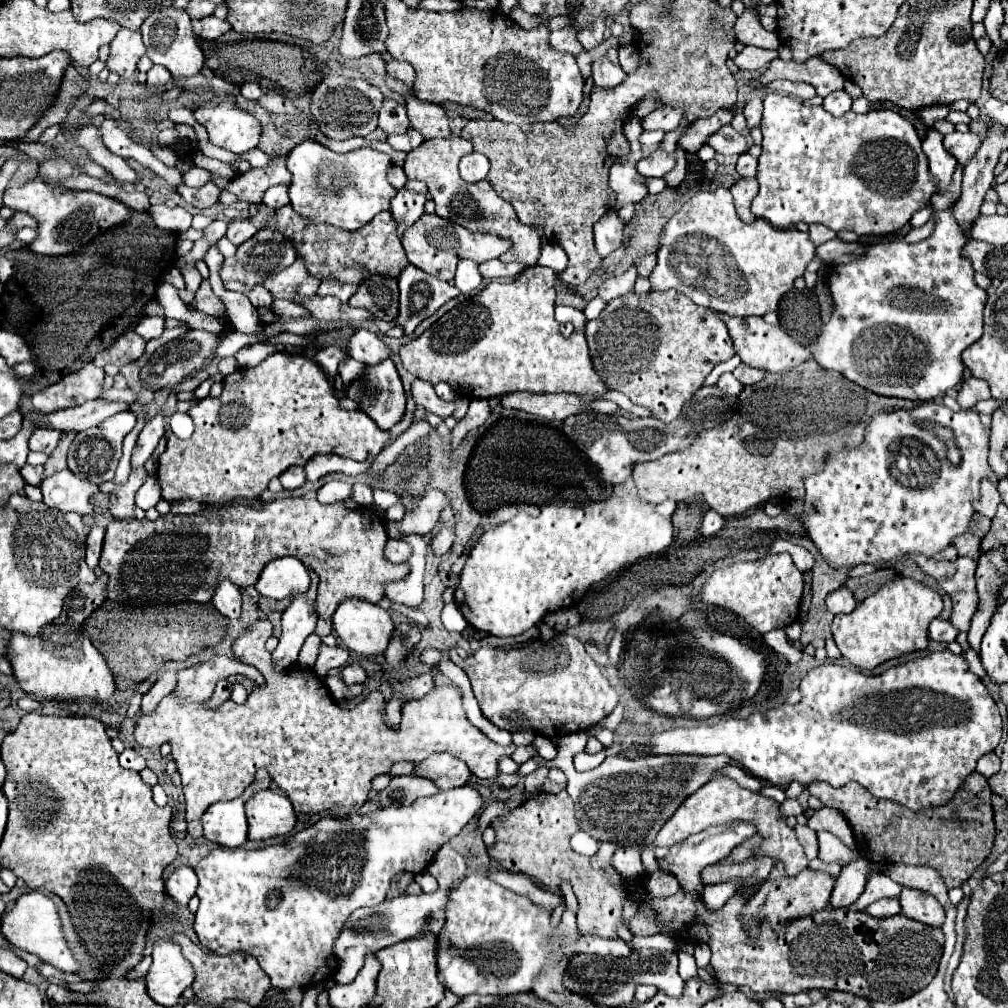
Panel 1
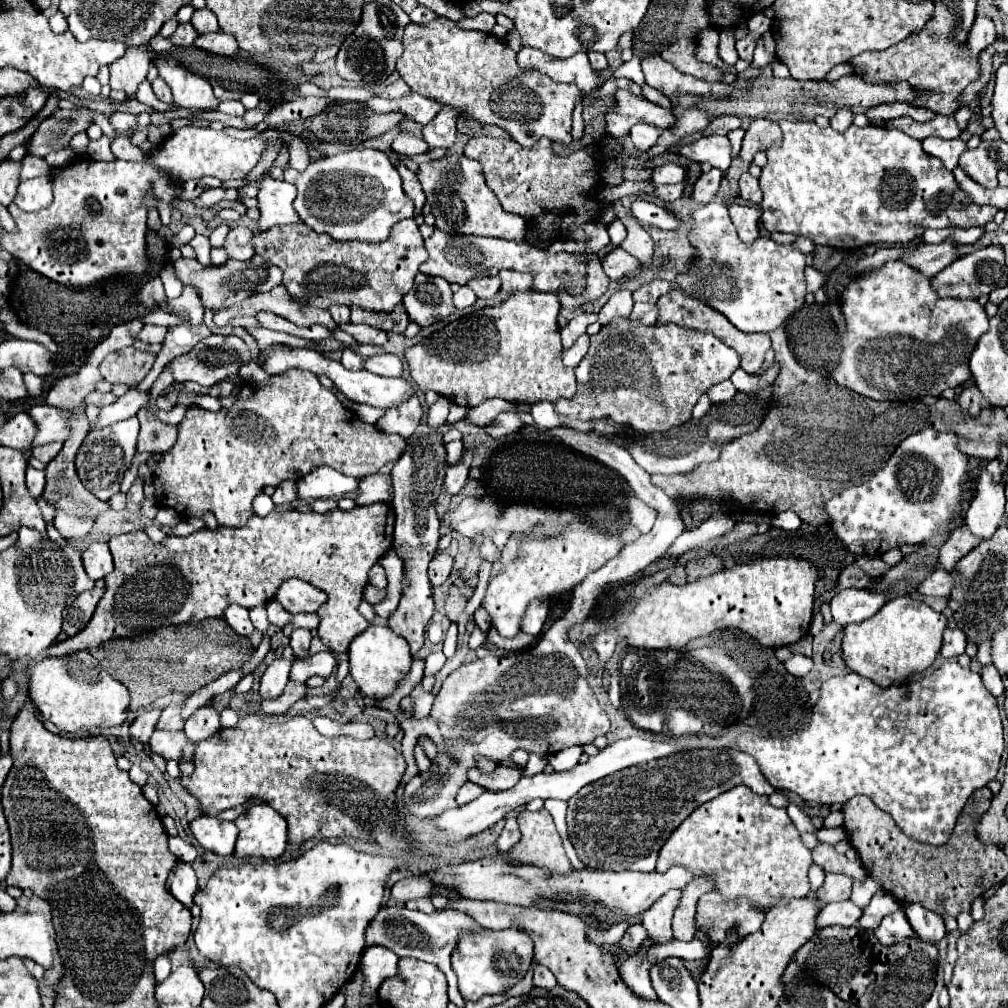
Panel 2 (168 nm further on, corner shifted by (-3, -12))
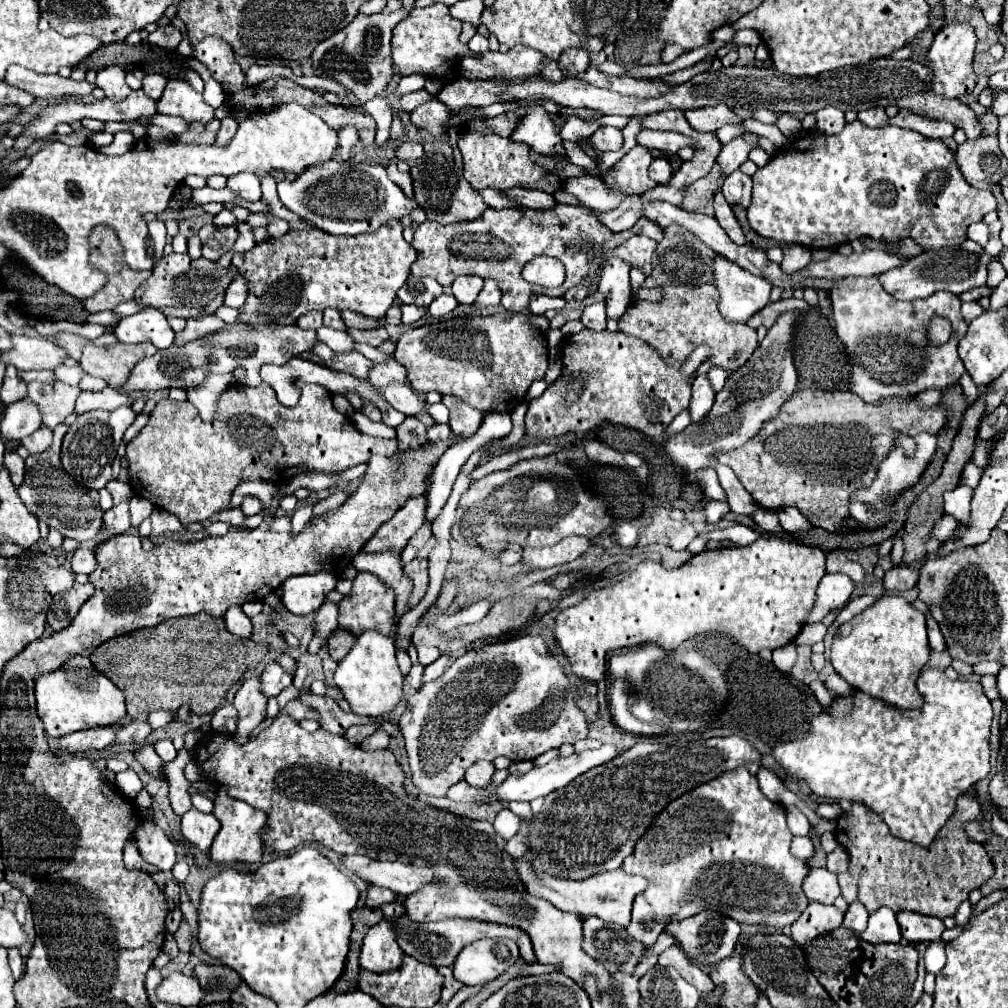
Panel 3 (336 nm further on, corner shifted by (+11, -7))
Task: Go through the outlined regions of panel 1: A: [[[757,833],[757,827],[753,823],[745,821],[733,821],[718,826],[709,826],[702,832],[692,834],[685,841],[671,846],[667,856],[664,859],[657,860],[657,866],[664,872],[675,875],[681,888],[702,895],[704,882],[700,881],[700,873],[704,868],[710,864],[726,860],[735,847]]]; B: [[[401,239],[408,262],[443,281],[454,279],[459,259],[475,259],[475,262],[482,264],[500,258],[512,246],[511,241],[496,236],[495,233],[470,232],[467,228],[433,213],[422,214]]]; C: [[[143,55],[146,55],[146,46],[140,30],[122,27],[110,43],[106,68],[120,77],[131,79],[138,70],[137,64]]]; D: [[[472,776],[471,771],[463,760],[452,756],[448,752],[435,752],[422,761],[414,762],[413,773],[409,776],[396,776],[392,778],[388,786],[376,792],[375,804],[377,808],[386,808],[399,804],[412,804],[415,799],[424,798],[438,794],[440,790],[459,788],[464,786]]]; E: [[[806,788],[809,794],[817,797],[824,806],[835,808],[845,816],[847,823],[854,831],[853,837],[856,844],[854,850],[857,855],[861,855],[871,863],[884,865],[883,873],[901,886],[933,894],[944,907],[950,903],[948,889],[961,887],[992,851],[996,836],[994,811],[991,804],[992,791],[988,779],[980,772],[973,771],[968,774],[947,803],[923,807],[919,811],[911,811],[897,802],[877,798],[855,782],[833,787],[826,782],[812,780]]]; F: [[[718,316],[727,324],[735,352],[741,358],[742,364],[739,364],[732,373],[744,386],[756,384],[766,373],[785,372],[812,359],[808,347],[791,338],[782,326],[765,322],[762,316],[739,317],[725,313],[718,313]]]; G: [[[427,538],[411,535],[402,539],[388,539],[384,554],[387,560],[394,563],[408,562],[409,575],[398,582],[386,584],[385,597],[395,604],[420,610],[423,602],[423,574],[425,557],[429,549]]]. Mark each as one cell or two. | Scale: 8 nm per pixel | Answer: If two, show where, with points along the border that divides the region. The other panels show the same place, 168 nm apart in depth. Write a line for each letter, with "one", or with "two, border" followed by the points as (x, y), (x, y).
A: one
B: one
C: one
D: two, border (412, 774), (430, 779), (440, 789)
E: two, border (884, 866), (894, 862), (930, 865), (941, 876), (947, 889)
F: two, border (742, 363), (762, 369), (765, 373)
G: two, border (401, 539), (411, 547), (407, 561)

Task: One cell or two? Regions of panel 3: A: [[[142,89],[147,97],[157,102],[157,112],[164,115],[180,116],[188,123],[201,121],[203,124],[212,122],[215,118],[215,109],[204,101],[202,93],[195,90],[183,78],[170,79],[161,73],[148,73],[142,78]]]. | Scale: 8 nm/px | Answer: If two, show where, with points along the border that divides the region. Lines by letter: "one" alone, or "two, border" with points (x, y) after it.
A: two, border (168, 78), (163, 90), (158, 101)

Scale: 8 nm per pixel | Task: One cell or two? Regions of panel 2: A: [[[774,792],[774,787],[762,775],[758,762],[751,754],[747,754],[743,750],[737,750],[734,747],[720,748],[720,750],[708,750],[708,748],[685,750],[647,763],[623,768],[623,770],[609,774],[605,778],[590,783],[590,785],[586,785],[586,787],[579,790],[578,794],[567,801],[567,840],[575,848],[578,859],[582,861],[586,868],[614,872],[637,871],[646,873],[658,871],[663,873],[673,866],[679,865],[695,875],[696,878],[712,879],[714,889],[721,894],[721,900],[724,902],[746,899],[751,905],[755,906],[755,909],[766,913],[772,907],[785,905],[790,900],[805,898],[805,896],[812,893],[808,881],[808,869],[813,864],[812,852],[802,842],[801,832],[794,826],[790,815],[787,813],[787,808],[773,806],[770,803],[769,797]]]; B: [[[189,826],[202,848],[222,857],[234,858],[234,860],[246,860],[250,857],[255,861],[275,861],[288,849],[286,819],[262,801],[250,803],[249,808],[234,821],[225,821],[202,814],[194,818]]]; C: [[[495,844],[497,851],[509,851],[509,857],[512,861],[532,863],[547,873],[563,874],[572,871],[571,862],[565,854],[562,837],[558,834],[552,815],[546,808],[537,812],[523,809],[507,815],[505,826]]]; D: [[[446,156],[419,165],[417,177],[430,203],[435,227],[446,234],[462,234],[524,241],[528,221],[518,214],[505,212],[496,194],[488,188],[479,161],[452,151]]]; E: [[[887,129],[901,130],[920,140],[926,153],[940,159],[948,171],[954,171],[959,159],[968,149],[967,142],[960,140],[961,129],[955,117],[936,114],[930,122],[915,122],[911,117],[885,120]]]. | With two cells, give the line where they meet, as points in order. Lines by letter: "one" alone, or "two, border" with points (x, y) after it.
A: two, border (768, 797), (740, 783), (702, 803), (663, 842), (657, 853), (655, 870)
B: two, border (234, 821), (233, 823), (237, 827), (238, 832), (232, 857)
C: two, border (516, 812), (520, 837), (509, 851)
D: one
E: two, border (958, 138), (946, 139), (929, 136), (921, 141)

